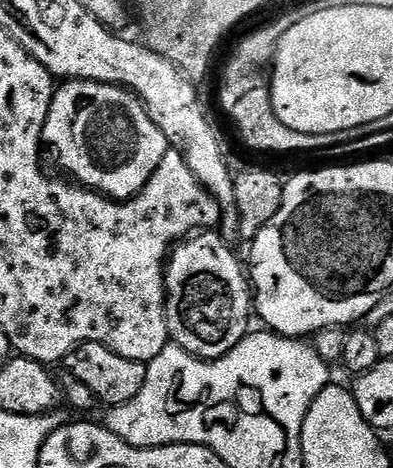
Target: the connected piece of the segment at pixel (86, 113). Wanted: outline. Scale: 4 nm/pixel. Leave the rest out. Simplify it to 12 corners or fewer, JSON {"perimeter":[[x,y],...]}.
{"perimeter":[[70,79],[43,142],[116,201],[168,148],[133,89]]}

